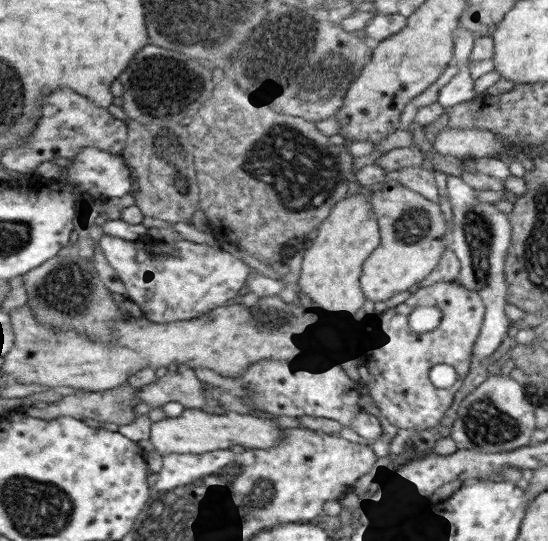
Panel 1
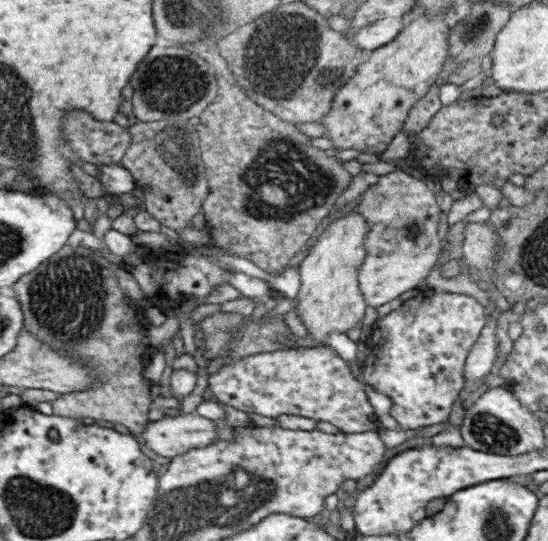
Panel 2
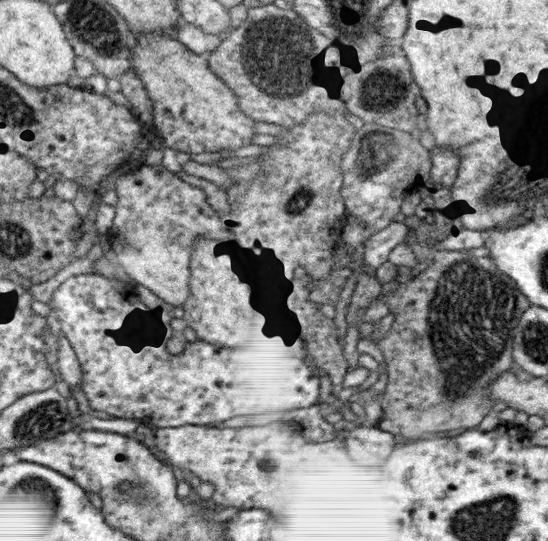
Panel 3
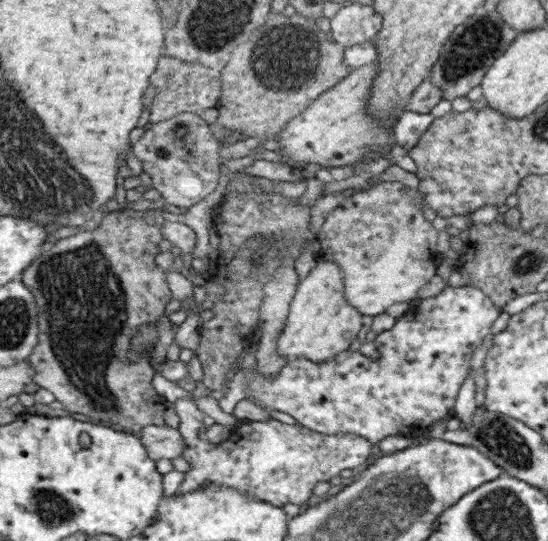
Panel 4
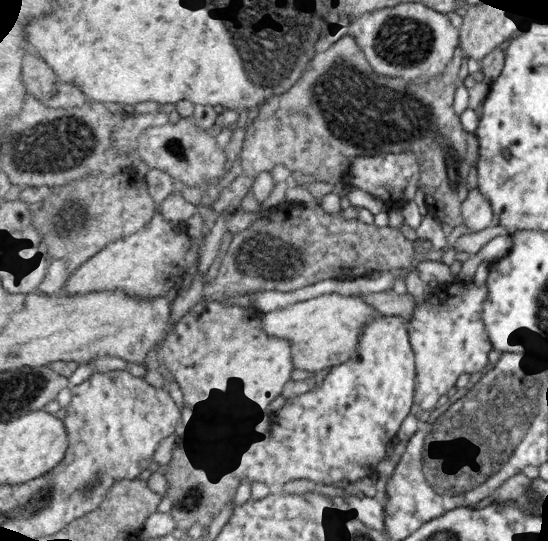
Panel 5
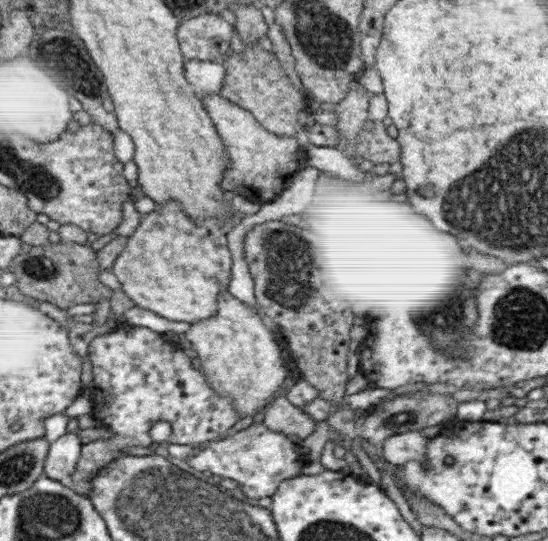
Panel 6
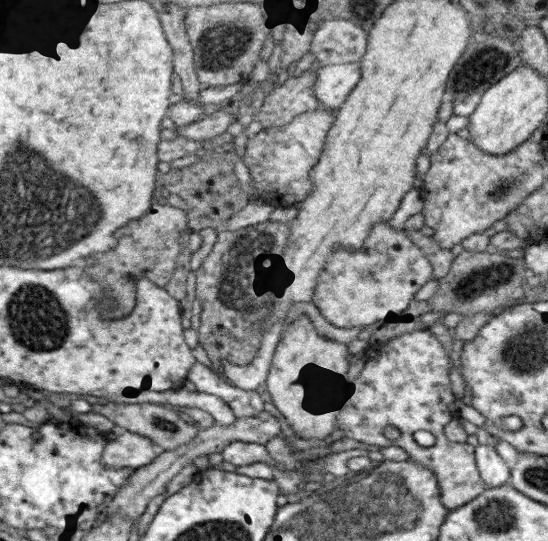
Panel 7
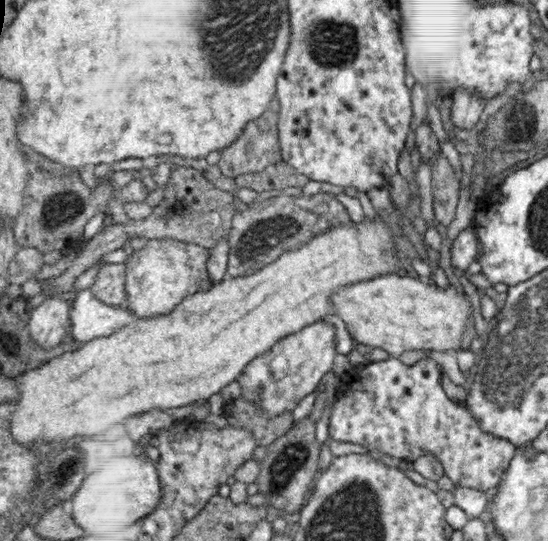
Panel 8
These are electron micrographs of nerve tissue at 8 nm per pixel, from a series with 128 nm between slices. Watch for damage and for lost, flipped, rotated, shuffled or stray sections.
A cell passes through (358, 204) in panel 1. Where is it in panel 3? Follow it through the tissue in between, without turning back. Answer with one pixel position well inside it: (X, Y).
(218, 304)

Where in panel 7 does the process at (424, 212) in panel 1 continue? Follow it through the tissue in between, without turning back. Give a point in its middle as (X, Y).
(359, 287)

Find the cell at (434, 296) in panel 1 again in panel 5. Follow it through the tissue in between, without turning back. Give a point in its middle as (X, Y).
(340, 430)

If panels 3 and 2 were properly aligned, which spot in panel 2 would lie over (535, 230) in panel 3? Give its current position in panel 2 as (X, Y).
(16, 211)

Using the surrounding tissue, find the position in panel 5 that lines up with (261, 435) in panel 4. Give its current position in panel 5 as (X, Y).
(433, 310)

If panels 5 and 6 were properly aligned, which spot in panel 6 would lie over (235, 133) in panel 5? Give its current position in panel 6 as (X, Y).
(392, 191)

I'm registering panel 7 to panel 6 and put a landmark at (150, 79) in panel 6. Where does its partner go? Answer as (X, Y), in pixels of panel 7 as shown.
(397, 79)

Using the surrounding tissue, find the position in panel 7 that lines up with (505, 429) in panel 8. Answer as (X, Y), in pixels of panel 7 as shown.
(424, 508)

